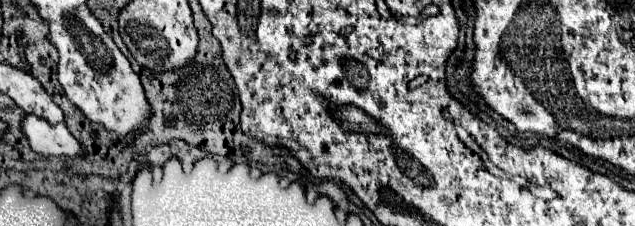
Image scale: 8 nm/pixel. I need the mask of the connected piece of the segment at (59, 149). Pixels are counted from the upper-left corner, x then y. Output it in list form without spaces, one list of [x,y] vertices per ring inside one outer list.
[[[26,116],[22,128],[32,150],[42,156],[86,156],[84,146],[70,134],[64,122],[50,126],[46,120],[38,116]]]

